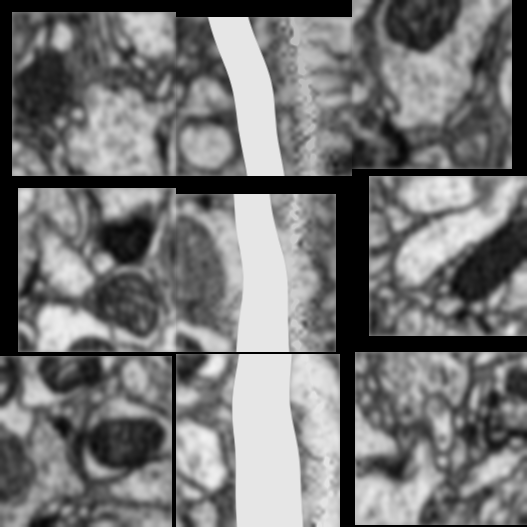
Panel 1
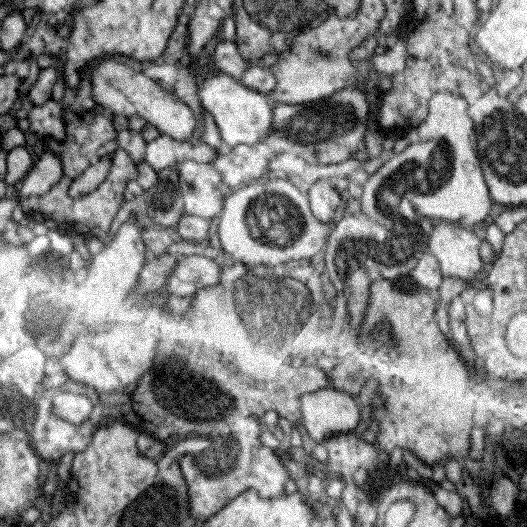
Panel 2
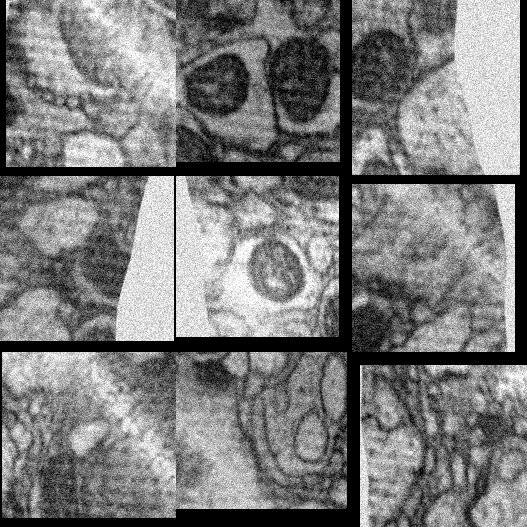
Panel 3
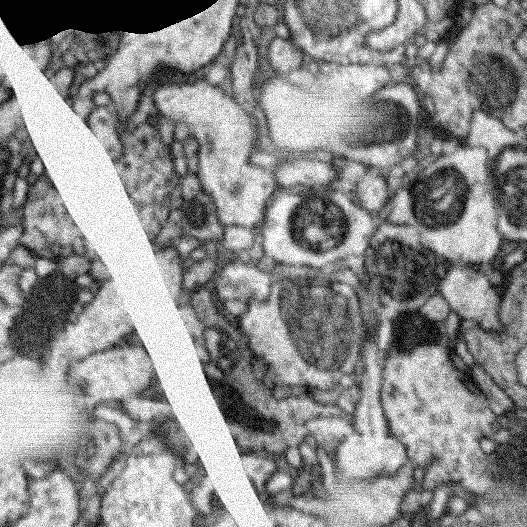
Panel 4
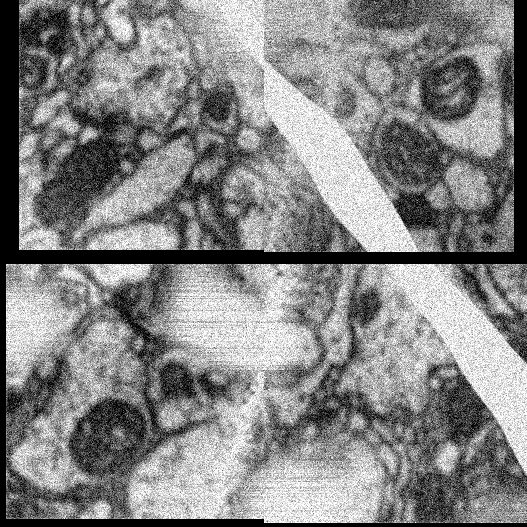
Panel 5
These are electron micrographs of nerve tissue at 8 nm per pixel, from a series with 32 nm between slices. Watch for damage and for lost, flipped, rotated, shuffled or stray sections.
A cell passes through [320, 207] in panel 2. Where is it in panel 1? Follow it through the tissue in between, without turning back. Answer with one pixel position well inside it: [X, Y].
[133, 377]

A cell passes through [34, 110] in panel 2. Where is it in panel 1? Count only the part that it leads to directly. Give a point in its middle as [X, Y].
[442, 433]

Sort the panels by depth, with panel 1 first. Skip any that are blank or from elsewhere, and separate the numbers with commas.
1, 4, 5, 3, 2

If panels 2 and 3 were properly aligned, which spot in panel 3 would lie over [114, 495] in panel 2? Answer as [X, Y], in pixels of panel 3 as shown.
[371, 17]

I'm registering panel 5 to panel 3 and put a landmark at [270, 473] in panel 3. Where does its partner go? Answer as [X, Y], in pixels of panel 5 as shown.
[499, 309]

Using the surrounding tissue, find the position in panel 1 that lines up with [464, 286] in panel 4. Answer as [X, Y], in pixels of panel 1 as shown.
[71, 281]

